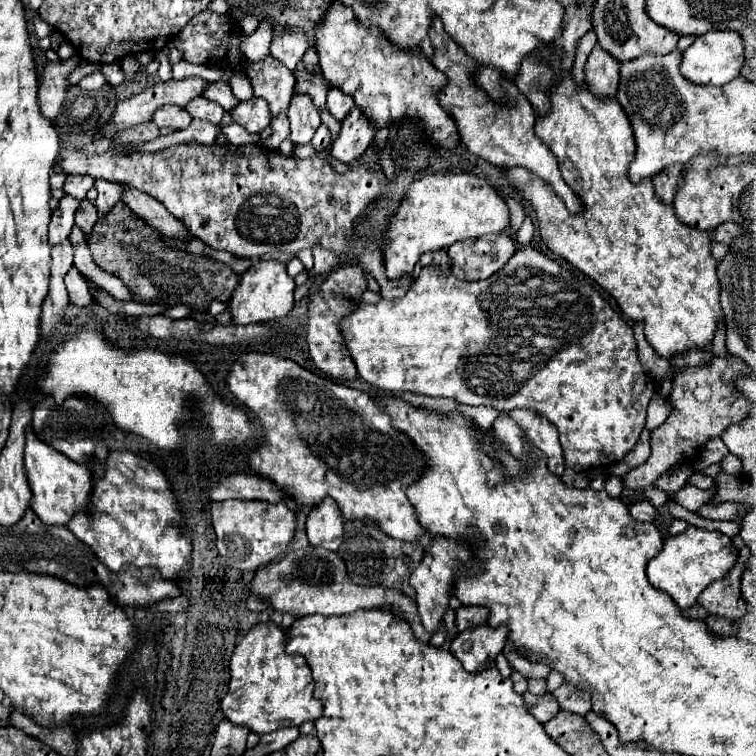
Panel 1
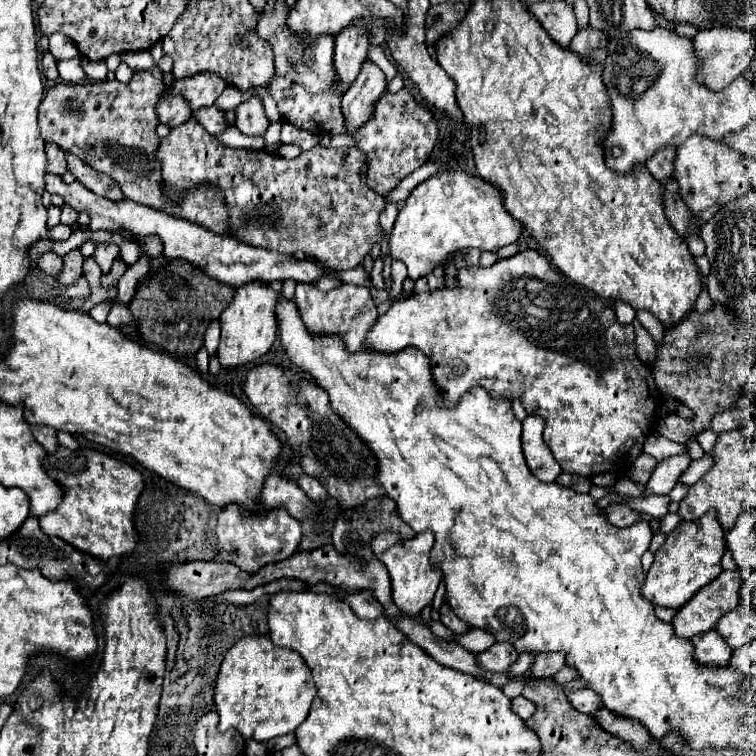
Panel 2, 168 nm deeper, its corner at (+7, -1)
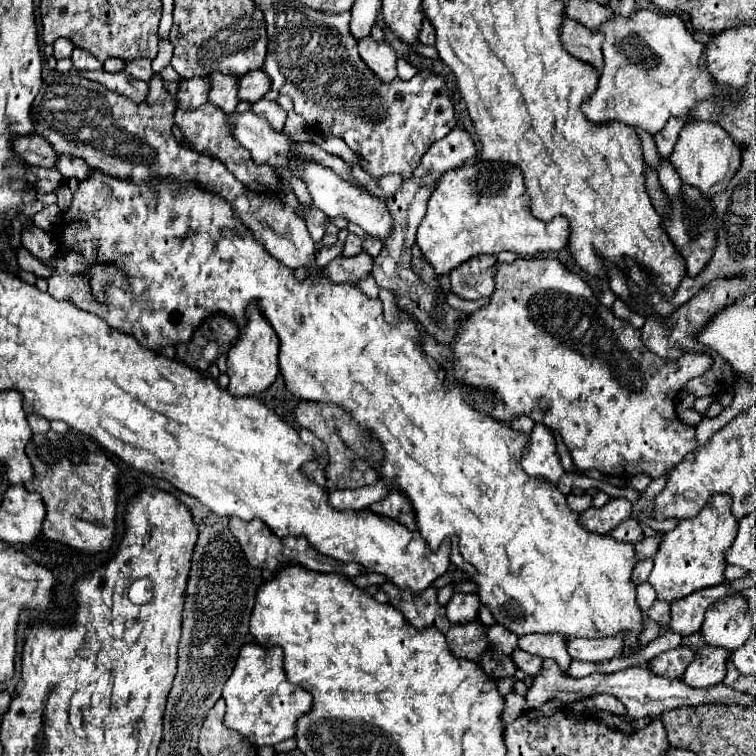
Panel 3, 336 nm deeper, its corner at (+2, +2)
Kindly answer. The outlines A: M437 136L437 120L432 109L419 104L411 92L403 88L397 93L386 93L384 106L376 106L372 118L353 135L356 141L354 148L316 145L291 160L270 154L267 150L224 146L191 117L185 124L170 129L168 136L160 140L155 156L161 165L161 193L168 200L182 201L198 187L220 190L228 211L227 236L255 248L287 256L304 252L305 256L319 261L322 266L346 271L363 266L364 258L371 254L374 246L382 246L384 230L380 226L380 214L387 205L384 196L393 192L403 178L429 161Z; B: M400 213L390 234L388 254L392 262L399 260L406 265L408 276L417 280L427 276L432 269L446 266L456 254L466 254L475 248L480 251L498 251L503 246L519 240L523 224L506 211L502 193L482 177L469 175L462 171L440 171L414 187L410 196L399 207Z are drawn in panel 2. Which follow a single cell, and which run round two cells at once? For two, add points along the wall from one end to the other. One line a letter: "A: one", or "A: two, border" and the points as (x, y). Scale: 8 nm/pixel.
A: two, border (356, 147), (368, 160), (365, 169), (368, 184), (383, 196)
B: one

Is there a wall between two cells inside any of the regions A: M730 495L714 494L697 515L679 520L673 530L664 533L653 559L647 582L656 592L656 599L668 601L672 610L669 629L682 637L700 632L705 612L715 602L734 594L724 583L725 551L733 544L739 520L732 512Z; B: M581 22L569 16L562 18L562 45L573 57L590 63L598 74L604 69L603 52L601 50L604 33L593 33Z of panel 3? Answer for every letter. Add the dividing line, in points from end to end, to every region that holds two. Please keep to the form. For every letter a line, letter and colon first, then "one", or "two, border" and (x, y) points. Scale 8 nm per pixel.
A: two, border (723, 583), (693, 591), (679, 599), (675, 599), (670, 604)
B: one

